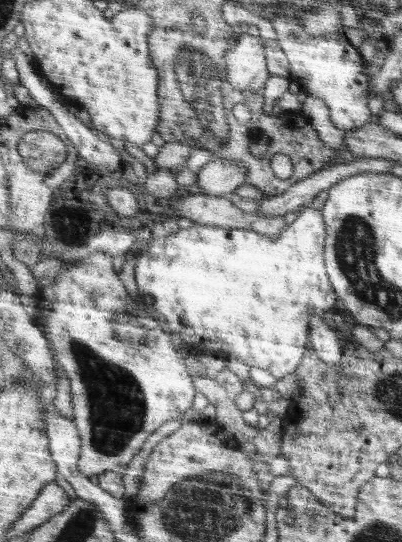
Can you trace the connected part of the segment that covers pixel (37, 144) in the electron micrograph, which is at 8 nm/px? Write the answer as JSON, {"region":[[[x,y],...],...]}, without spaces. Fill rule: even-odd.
{"region":[[[48,130],[31,131],[19,145],[26,163],[41,173],[53,172],[69,158],[67,142]]]}

